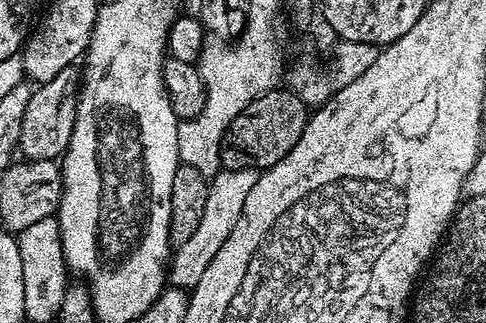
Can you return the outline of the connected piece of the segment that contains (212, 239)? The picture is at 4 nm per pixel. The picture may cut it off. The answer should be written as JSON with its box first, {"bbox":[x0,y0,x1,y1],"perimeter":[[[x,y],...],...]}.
{"bbox":[169,169,260,289],"perimeter":[[[255,169],[246,171],[224,171],[210,180],[207,196],[205,197],[205,209],[197,229],[193,229],[193,237],[189,241],[178,244],[177,250],[172,254],[169,260],[169,283],[173,287],[182,287],[184,289],[193,289],[197,281],[201,281],[201,273],[209,269],[209,261],[217,257],[217,249],[225,245],[225,237],[233,233],[233,225],[237,217],[241,217],[241,209],[245,205],[245,197],[257,185],[260,172]]]}

